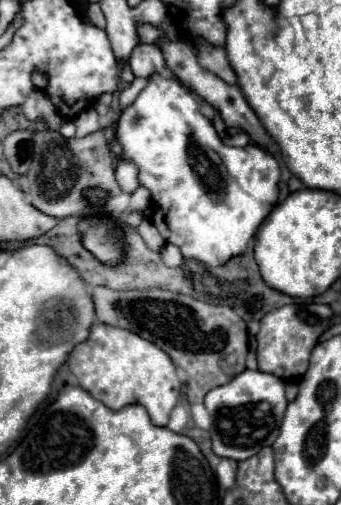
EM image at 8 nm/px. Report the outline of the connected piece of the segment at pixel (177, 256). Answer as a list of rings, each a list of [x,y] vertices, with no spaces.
[[[166,243],[162,248],[163,261],[167,266],[179,267],[183,264],[183,256],[179,248],[171,243]]]

